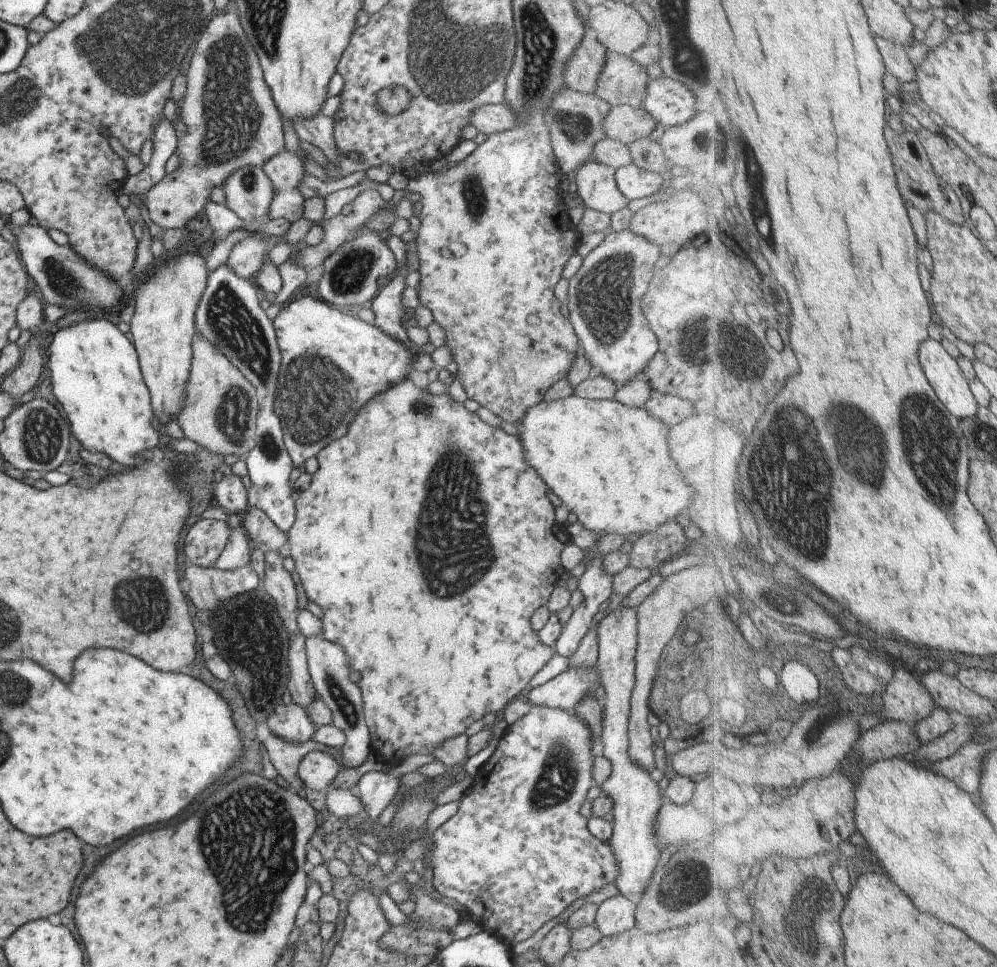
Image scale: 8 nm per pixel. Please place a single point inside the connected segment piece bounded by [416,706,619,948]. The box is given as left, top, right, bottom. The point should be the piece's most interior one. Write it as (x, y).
(516, 853)

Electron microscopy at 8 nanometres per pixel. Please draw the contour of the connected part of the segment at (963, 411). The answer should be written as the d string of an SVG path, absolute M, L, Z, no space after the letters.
M927 339L920 346L920 361L941 402L958 420L973 418L980 412L977 398L959 362L940 341Z

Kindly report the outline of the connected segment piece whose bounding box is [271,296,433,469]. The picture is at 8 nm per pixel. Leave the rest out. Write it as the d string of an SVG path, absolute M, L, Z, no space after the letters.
M309 296L301 297L298 300L293 300L285 308L279 309L279 312L275 314L273 318L272 327L274 330L274 335L276 336L276 343L280 354L280 363L277 371L277 380L275 383L274 399L272 404L272 411L277 417L279 426L282 432L282 441L286 451L288 452L289 458L291 459L292 468L301 469L303 462L311 456L316 456L316 454L323 448L329 441L343 436L349 420L353 418L353 412L361 408L361 404L371 398L371 396L376 396L383 389L390 387L391 385L396 385L403 379L407 378L406 375L412 370L410 366L414 359L413 355L417 353L431 353L433 350L432 346L418 347L415 344L404 345L403 343L397 342L396 339L392 339L389 335L386 335L381 329L369 325L364 321L358 319L351 310L339 309L336 307L331 307L322 299L315 300Z

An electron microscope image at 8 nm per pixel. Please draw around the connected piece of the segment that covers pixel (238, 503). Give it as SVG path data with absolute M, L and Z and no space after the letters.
M231 474L221 477L216 486L213 486L212 493L223 511L240 516L246 509L246 492L241 479Z

